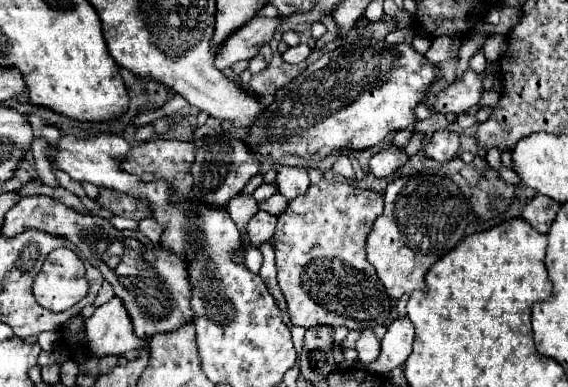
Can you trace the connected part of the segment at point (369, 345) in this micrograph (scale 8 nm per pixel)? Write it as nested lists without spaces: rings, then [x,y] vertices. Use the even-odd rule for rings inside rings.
[[[365,330],[365,332],[361,332],[355,350],[357,350],[357,354],[359,354],[361,366],[367,368],[367,366],[369,366],[373,360],[377,360],[377,356],[379,356],[379,340],[373,336],[371,330]]]

